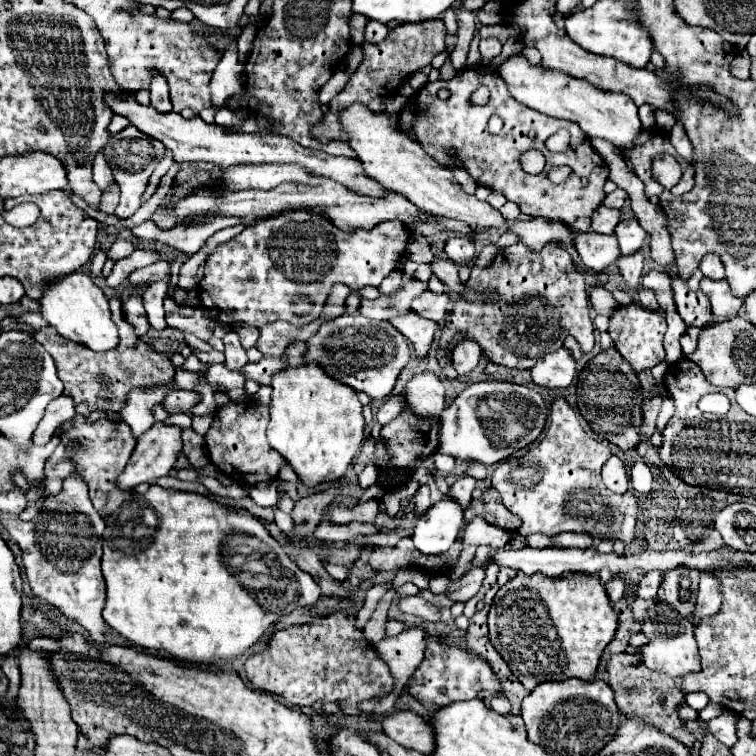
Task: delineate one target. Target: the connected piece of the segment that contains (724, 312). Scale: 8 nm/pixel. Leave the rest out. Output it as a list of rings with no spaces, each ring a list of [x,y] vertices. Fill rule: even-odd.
[[[702,278],[700,282],[700,290],[710,298],[712,304],[712,312],[718,320],[726,320],[730,316],[736,316],[742,308],[742,300],[736,298],[730,288],[728,288],[728,280],[710,280],[710,278]]]

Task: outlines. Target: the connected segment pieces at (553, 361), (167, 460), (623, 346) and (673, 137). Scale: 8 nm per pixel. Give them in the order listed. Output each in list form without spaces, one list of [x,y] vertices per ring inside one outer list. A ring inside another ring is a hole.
[[[558,348],[556,352],[550,352],[544,356],[544,360],[538,360],[532,368],[532,380],[538,386],[546,388],[566,388],[576,370],[576,360],[568,348]]]
[[[156,422],[148,432],[138,438],[130,464],[118,476],[122,488],[136,488],[142,482],[154,484],[160,476],[166,476],[182,452],[182,430]]]
[[[628,304],[628,306],[618,306],[612,312],[610,318],[610,328],[608,328],[616,350],[632,364],[636,372],[650,370],[658,362],[664,360],[664,348],[662,348],[662,338],[666,332],[666,320],[657,310],[649,310],[638,306],[638,304]]]
[[[676,122],[676,126],[668,132],[668,140],[670,140],[672,146],[676,148],[676,152],[678,152],[688,164],[692,164],[692,158],[694,158],[694,146],[692,146],[692,142],[690,142],[686,130],[682,128],[682,124]]]

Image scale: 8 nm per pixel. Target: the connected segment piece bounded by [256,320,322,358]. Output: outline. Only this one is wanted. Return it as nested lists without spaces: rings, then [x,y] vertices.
[[[314,320],[302,328],[292,326],[290,322],[270,322],[266,326],[260,328],[260,340],[258,340],[258,350],[264,356],[282,356],[288,342],[294,340],[306,340],[310,336],[314,336],[314,332],[320,328],[322,320]]]

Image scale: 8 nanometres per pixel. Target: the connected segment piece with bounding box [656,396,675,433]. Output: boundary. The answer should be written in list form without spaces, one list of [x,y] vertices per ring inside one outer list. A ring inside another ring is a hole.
[[[667,396],[663,400],[662,406],[658,414],[658,418],[656,420],[656,427],[658,432],[661,433],[664,430],[666,424],[672,417],[674,411],[675,411],[674,400],[671,397]]]

